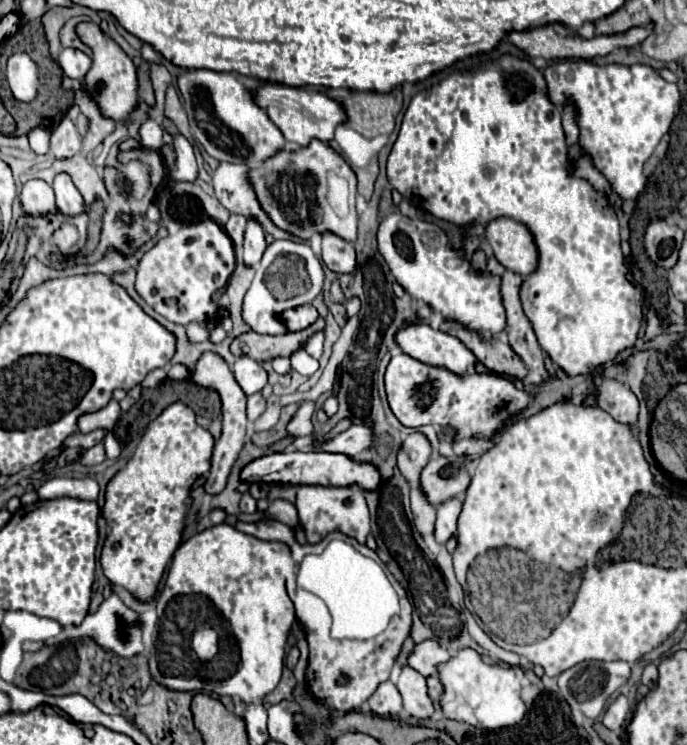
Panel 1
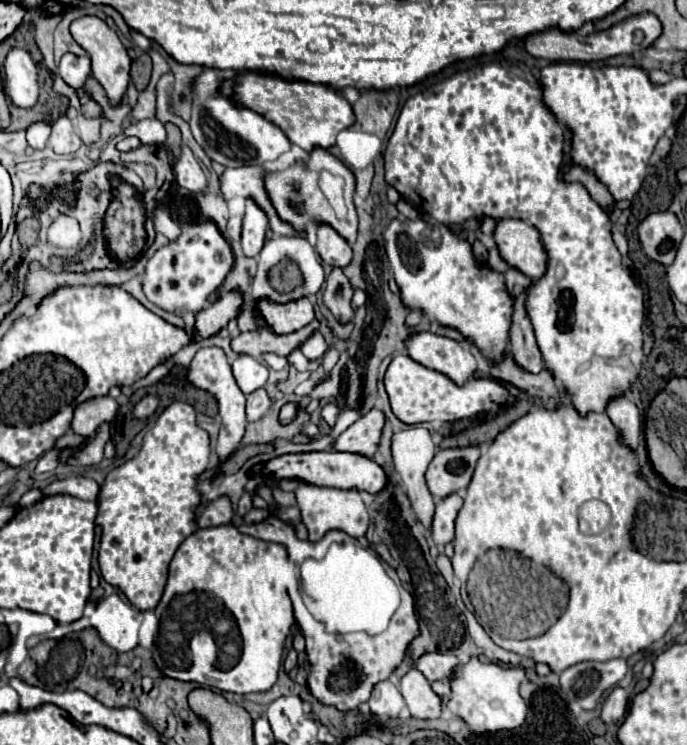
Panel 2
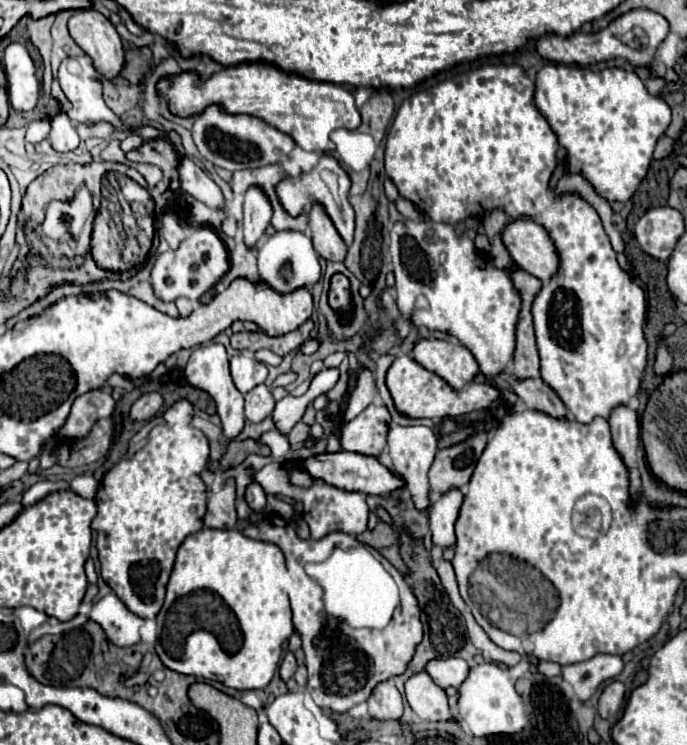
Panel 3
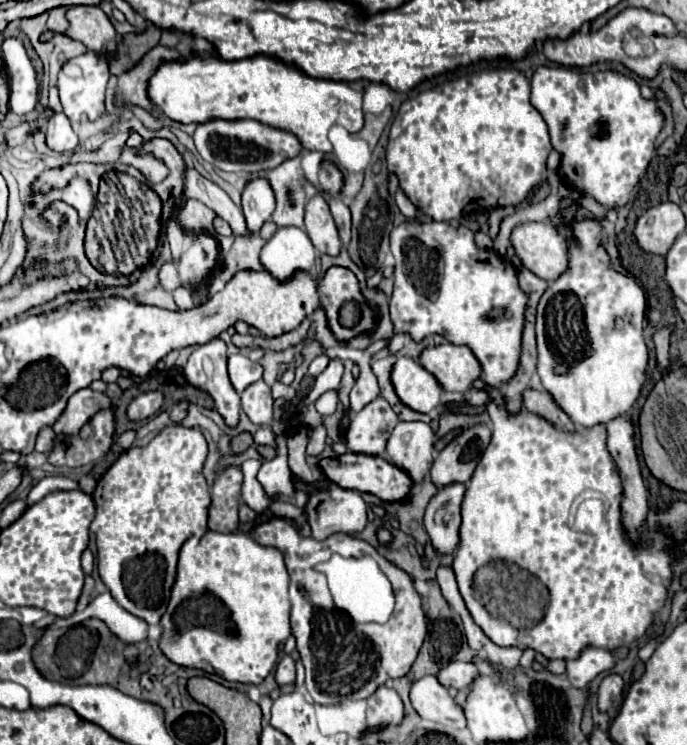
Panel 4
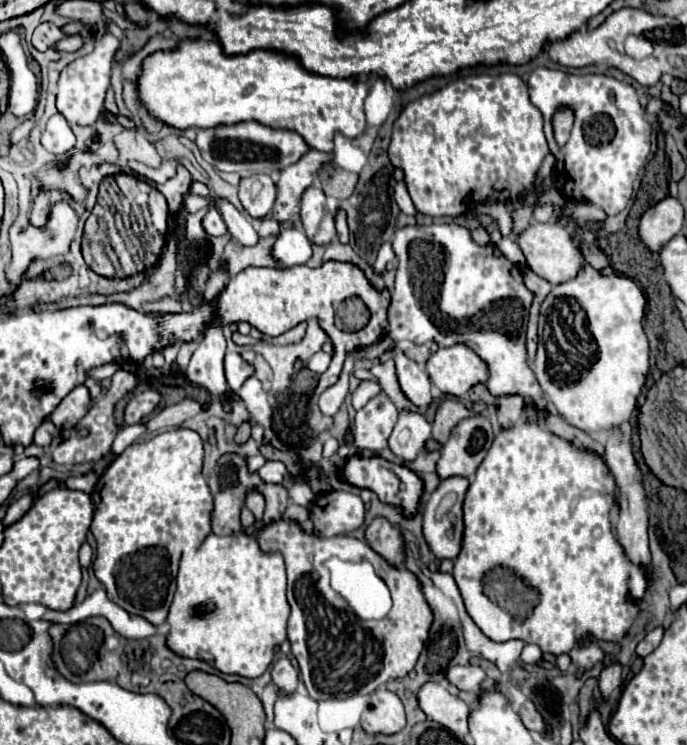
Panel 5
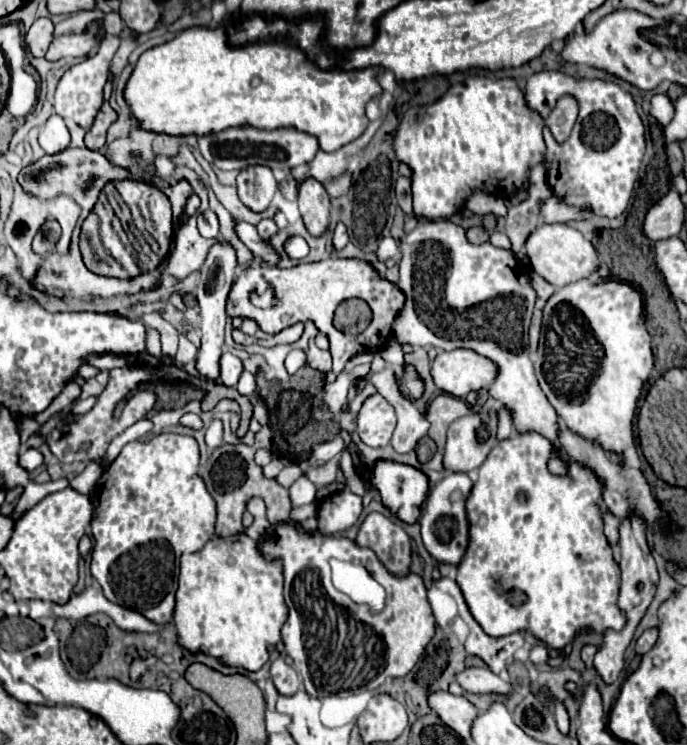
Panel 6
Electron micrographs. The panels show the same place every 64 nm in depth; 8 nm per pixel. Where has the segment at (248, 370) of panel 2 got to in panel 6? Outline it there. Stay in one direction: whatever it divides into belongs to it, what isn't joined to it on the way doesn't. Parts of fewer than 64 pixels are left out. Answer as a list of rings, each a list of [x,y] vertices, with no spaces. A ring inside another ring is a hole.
[[[224,352],[220,358],[220,378],[224,386],[236,386],[244,372],[244,364],[232,352]]]

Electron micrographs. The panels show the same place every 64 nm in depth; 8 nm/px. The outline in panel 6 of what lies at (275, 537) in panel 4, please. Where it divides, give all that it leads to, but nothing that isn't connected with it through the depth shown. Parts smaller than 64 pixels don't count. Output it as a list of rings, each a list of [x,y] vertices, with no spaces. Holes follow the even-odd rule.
[[[292,520],[270,526],[260,542],[260,550],[266,560],[280,558],[284,562],[288,620],[282,626],[282,640],[310,696],[324,698],[354,688],[374,690],[382,686],[386,678],[406,676],[416,666],[434,636],[436,624],[424,582],[418,574],[396,576],[384,568],[370,548],[360,548],[354,540],[344,536],[304,532]],[[330,558],[366,566],[388,592],[386,610],[374,616],[366,606],[358,606],[346,594],[338,592],[330,580]]]

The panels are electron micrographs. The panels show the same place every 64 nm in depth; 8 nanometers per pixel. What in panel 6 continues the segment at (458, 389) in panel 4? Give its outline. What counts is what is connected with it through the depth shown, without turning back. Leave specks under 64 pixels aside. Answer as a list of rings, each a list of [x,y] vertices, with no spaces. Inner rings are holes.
[[[468,348],[440,352],[430,366],[436,388],[456,398],[466,398],[468,392],[488,388],[496,378],[496,366]]]

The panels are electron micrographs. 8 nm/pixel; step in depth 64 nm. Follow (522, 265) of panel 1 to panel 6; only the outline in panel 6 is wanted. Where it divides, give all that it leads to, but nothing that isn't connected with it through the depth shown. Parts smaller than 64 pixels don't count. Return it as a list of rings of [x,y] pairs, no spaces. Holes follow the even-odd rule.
[[[542,224],[542,226],[538,226],[526,238],[526,254],[528,254],[532,270],[556,288],[562,288],[564,284],[592,276],[600,264],[594,246],[588,240],[584,240],[584,236],[578,230],[574,230],[566,224]]]

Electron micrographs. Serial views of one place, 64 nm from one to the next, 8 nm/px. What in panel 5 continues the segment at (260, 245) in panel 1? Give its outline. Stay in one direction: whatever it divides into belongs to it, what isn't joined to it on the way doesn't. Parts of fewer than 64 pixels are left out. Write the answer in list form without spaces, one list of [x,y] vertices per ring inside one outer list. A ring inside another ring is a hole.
[[[252,174],[240,182],[240,202],[254,220],[264,220],[276,200],[276,186],[270,174]]]

